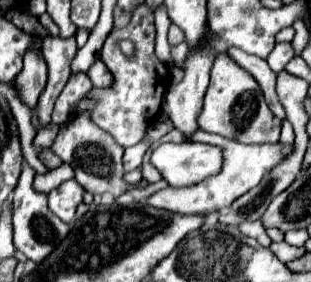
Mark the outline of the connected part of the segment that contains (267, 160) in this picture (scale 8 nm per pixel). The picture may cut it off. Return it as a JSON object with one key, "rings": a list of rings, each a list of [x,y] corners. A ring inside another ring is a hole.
{"rings":[[[196,131],[190,137],[191,141],[216,144],[222,150],[224,162],[222,162],[222,170],[198,184],[192,186],[184,186],[184,188],[174,188],[174,186],[166,186],[158,192],[154,192],[148,198],[148,204],[154,208],[164,208],[170,212],[178,212],[178,214],[200,214],[200,212],[218,212],[226,206],[230,206],[234,200],[238,200],[242,194],[246,194],[250,188],[254,188],[256,184],[262,182],[262,178],[276,166],[282,162],[282,158],[290,156],[294,152],[292,144],[240,144],[234,140],[226,140],[220,138],[216,134]]]}

